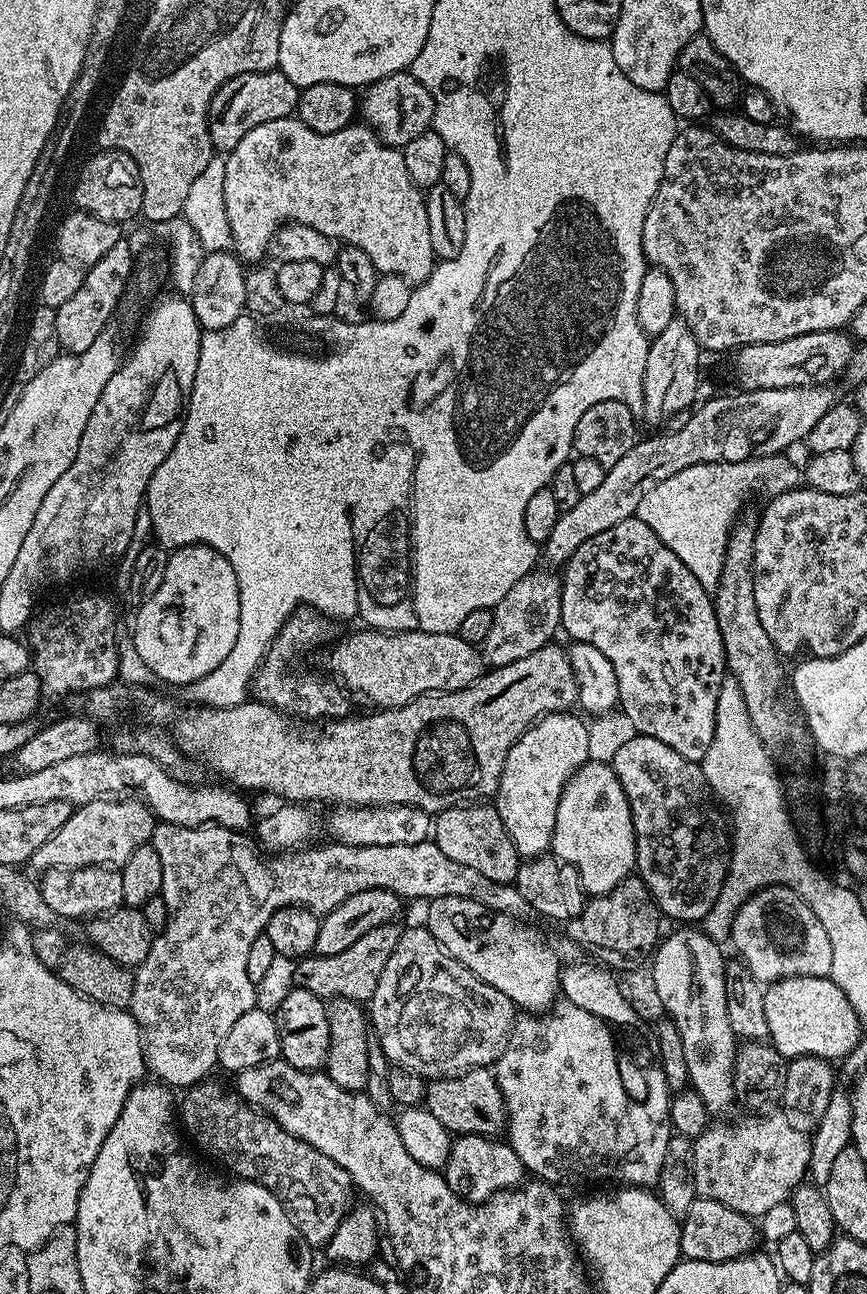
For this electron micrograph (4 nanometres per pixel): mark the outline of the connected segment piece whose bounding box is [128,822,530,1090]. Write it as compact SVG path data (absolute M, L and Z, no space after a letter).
M160 822L152 831L150 843L162 862L160 895L166 902L168 921L160 933L153 935L146 962L134 970L134 994L128 1008L140 1027L147 1071L151 1075L153 1072L157 1081L173 1089L187 1090L201 1083L211 1073L208 1071L217 1067L222 1038L226 1038L242 1014L257 1007L258 984L250 978L250 974L246 974L246 958L250 955L254 938L261 936L264 927L278 910L299 906L317 914L327 914L334 910L334 906L346 902L350 894L381 888L396 892L401 898L413 896L423 902L438 898L470 898L492 912L517 918L527 917L524 915L530 912L526 898L522 898L515 883L494 882L481 871L454 862L442 854L433 842L394 846L354 846L331 842L320 844L317 848L305 846L283 854L272 854L268 856L269 860L263 860L260 857L261 849L254 843L253 837L243 831L215 826L187 828Z

